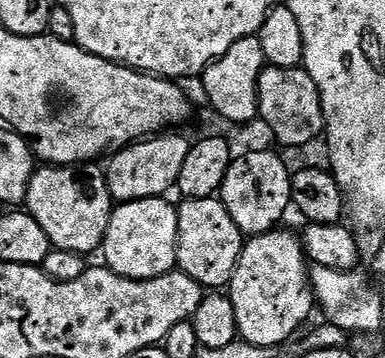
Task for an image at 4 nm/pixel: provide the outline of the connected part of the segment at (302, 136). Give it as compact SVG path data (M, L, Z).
M265 67L258 83L258 114L261 123L270 127L270 132L286 148L302 148L326 131L326 119L322 116L322 99L316 82L306 73L305 67Z

